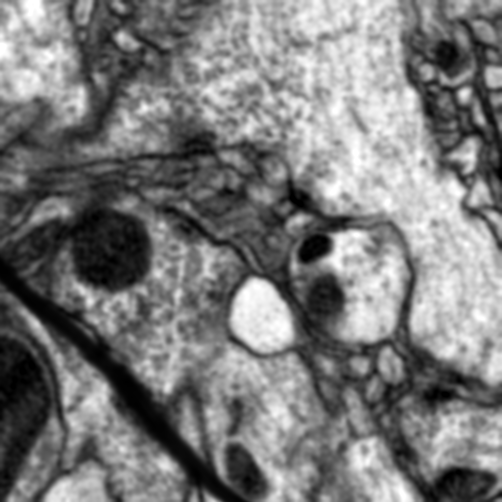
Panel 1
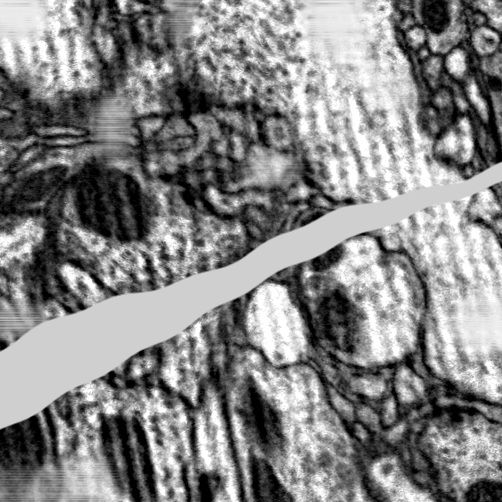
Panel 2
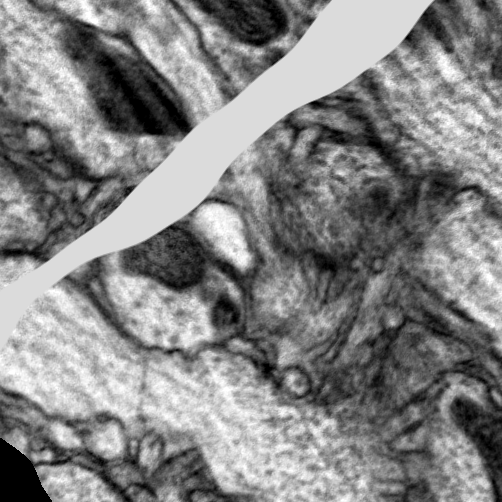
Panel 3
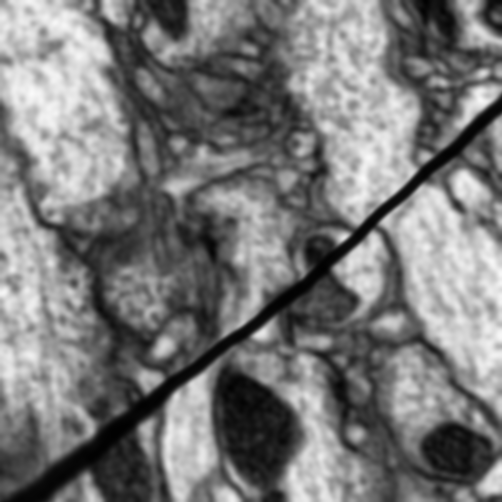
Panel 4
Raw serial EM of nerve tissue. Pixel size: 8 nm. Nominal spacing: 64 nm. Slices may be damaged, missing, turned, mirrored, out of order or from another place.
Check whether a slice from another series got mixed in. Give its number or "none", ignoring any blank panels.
none

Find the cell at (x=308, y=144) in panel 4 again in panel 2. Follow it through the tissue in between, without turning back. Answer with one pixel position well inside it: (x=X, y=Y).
(x=275, y=132)

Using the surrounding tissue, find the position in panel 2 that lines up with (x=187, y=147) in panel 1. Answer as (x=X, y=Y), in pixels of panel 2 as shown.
(x=188, y=108)

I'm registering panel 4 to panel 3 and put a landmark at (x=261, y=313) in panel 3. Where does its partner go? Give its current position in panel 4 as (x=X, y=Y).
(x=287, y=227)

